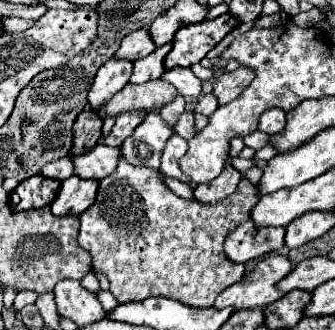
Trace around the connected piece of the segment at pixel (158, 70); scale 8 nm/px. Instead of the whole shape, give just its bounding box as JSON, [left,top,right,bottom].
[131,44,173,84]

